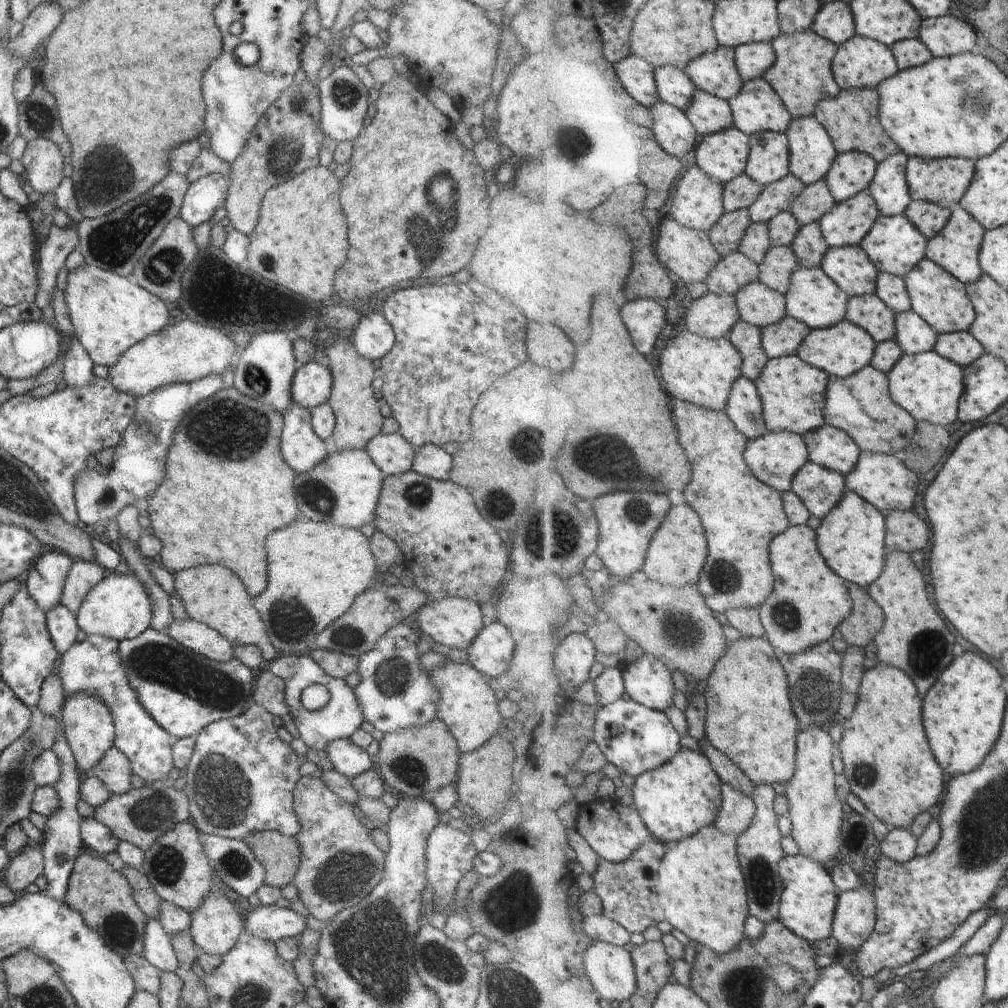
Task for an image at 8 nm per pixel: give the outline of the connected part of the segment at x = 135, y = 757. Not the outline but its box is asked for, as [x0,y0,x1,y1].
[53,635,178,784]

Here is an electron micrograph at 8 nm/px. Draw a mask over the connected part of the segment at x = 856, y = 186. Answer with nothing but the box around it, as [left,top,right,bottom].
[827,152,879,203]

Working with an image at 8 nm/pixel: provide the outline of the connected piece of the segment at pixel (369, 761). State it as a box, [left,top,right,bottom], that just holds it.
[325,739,376,780]

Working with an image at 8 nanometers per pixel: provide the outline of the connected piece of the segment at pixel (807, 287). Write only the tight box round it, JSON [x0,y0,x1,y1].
[788,267,851,330]

